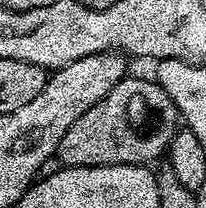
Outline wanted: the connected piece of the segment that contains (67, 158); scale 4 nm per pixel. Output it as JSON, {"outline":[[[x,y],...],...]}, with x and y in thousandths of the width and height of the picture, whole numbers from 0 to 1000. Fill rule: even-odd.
{"outline":[[[617,365],[481,500],[422,519],[325,639],[286,673],[272,774],[320,798],[723,798],[816,726],[830,673],[869,620],[859,505],[757,394]]]}

